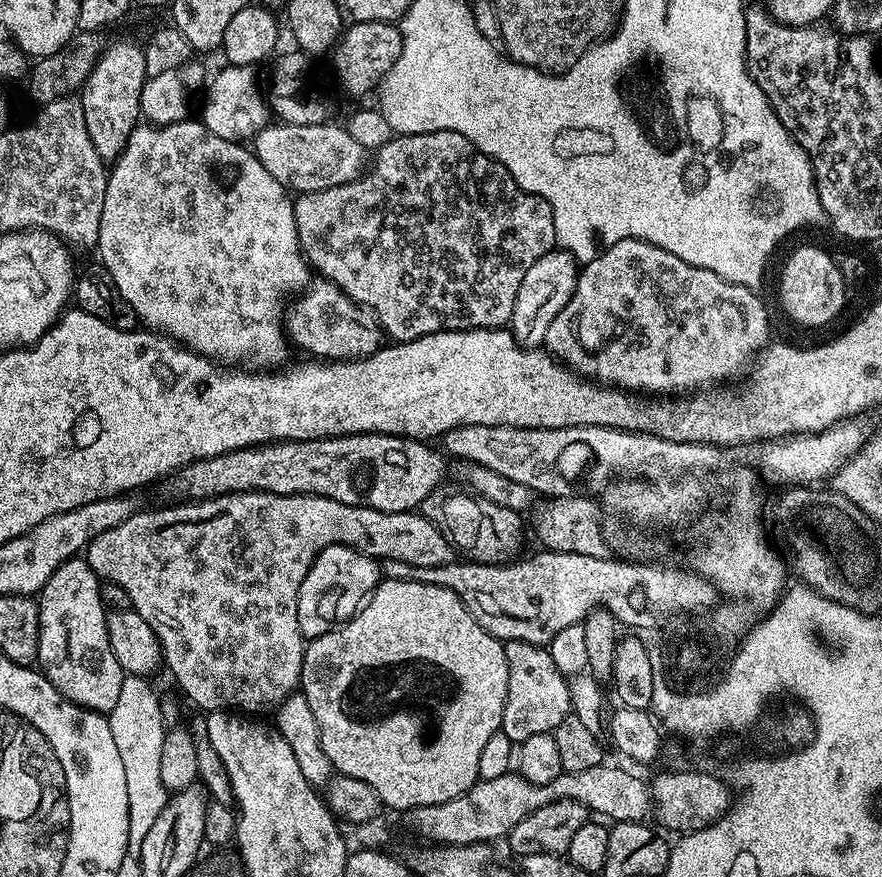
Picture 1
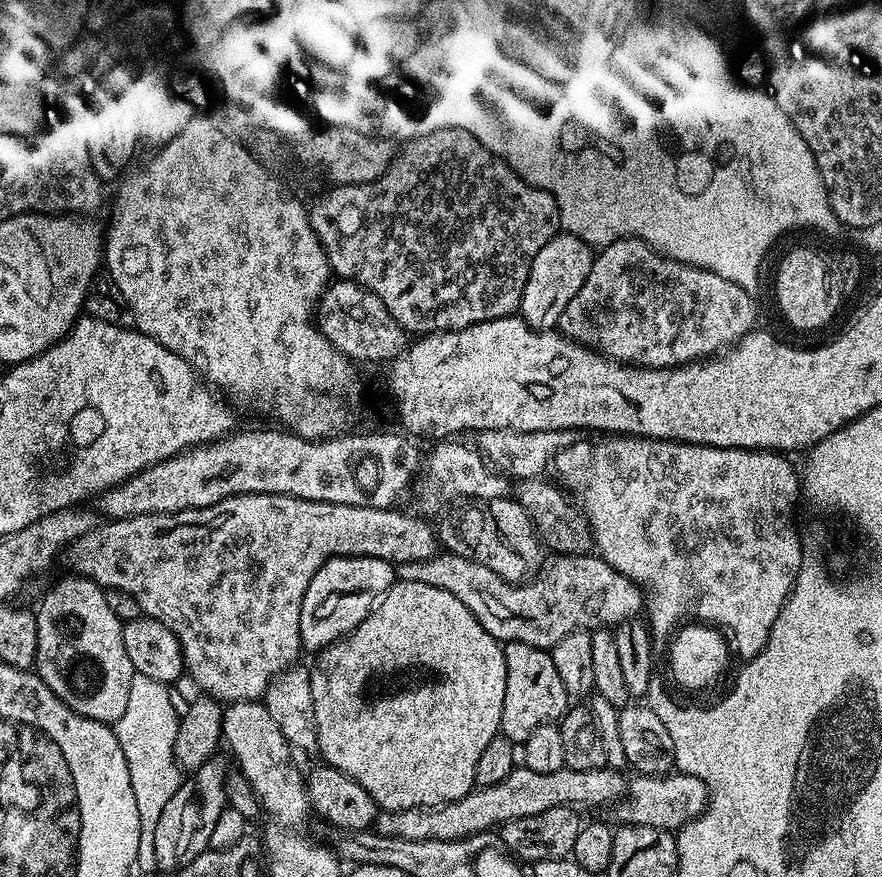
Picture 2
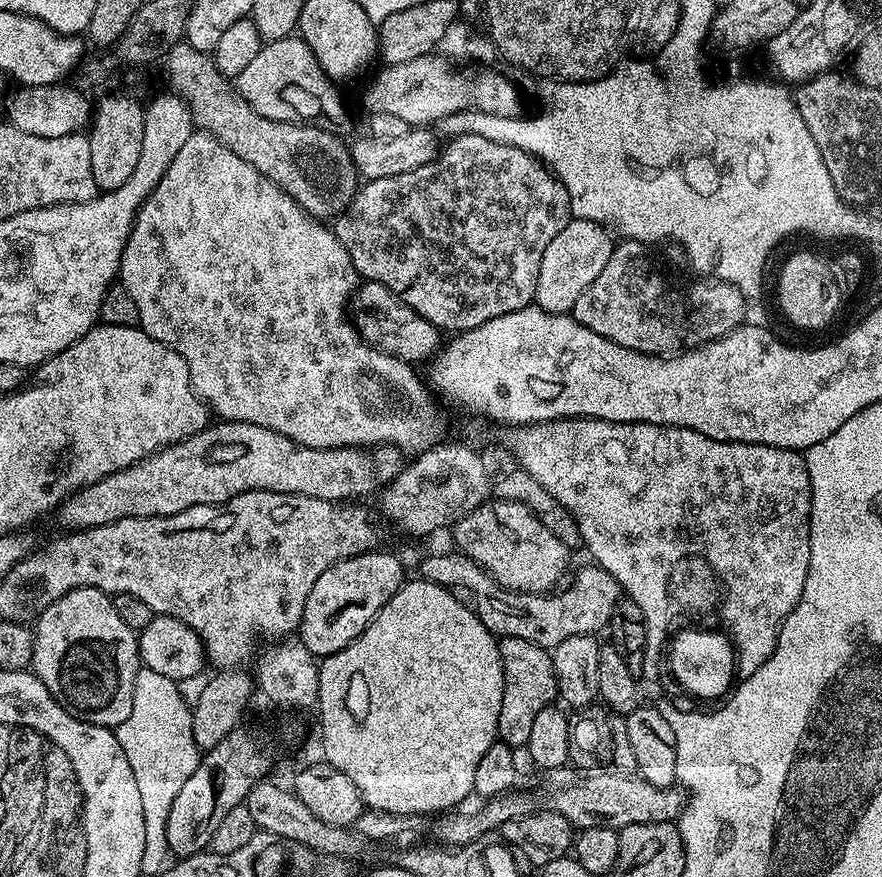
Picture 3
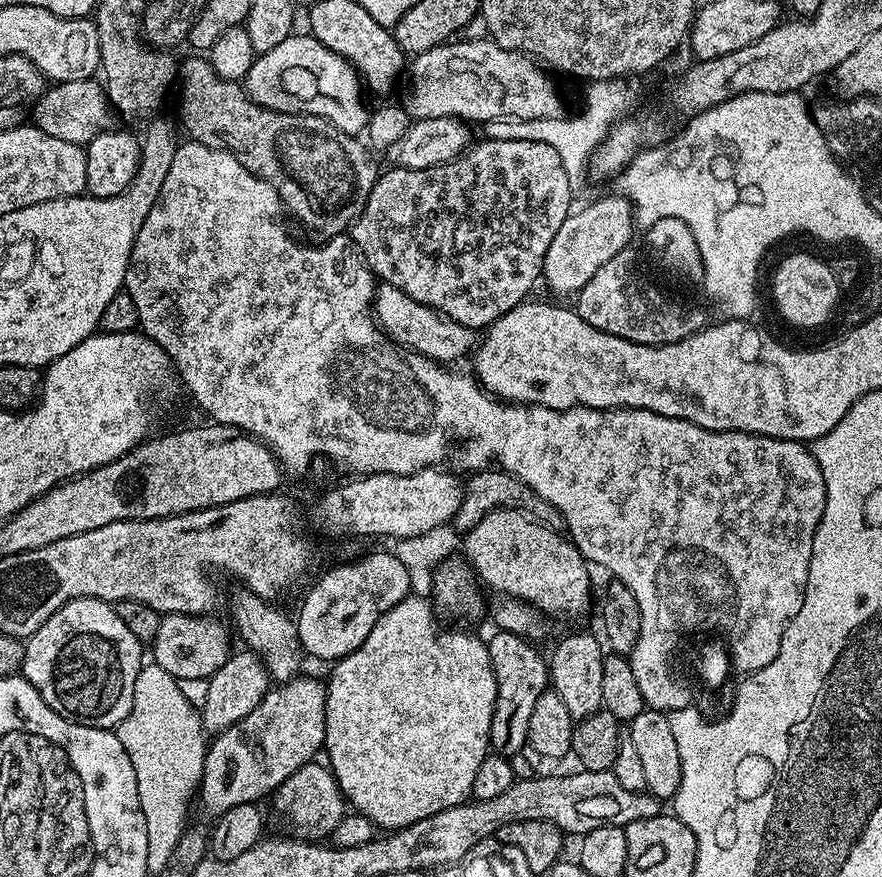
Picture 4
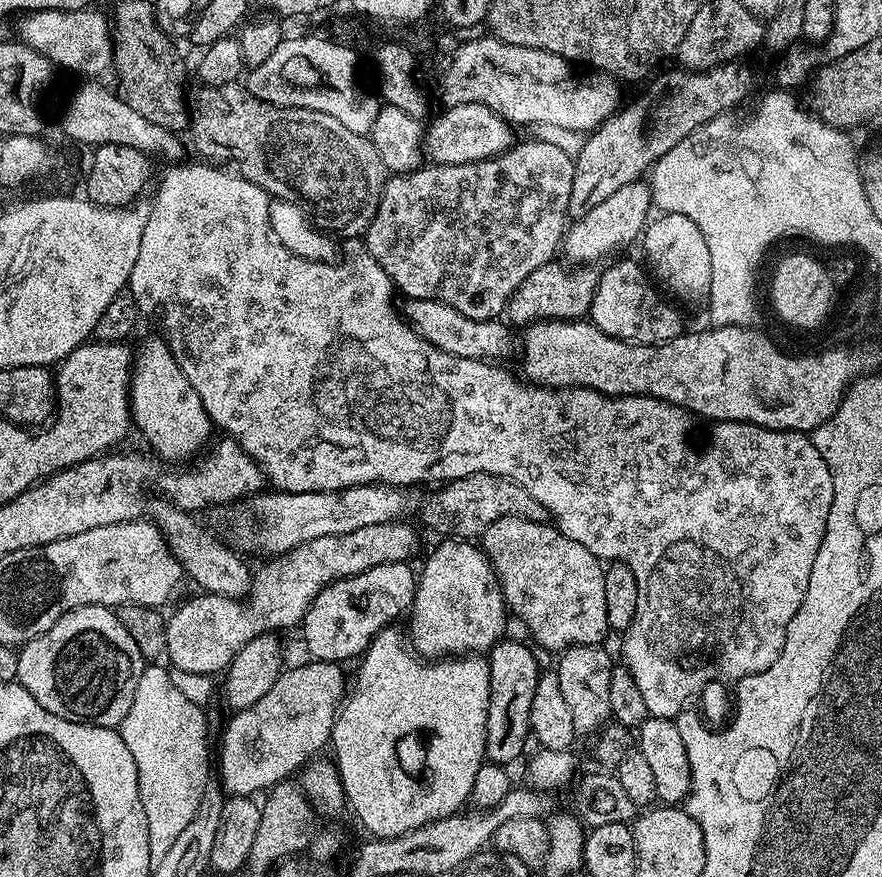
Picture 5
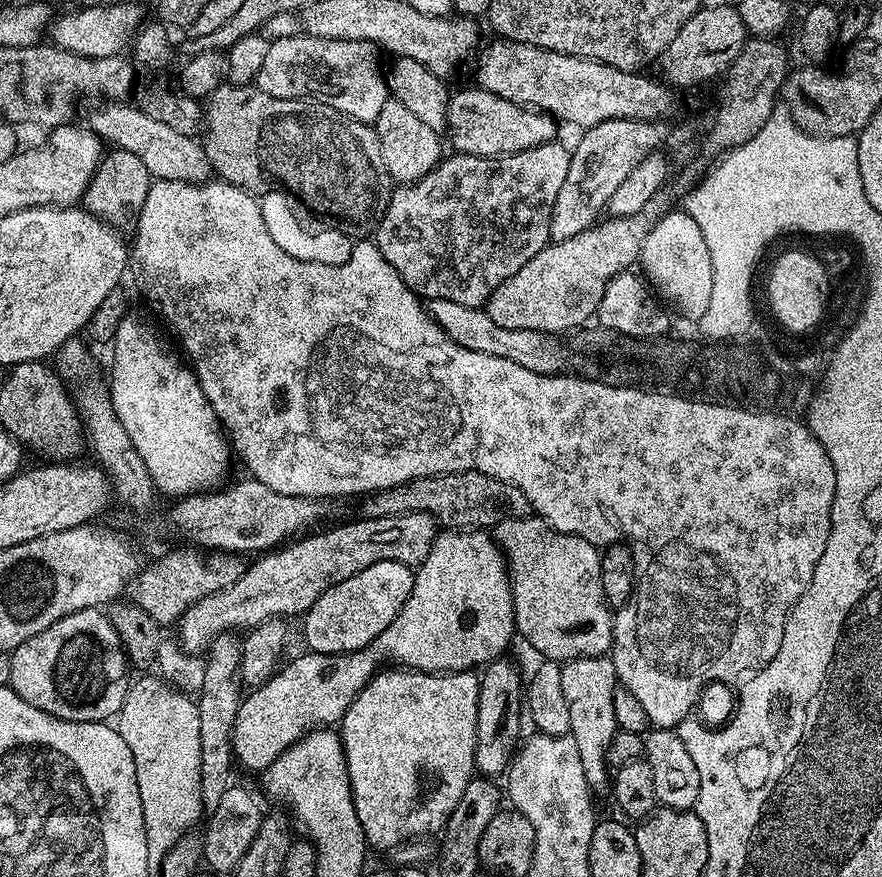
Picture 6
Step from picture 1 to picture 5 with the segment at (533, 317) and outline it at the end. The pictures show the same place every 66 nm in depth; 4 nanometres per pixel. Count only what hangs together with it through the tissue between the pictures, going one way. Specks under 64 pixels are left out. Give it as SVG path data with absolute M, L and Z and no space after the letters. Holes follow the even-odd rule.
M645 181L620 186L605 201L592 207L586 215L577 217L565 229L560 247L567 258L565 261L574 266L588 266L632 240L637 241L649 221L652 207L652 191Z

